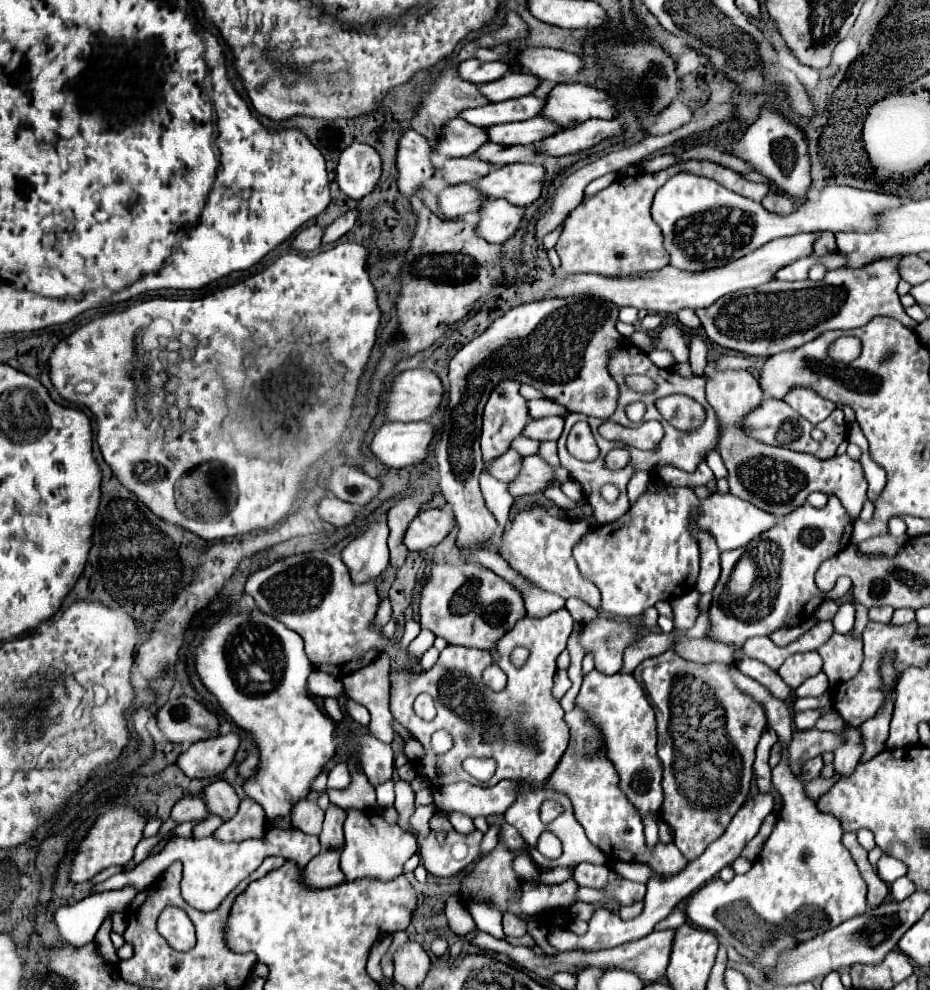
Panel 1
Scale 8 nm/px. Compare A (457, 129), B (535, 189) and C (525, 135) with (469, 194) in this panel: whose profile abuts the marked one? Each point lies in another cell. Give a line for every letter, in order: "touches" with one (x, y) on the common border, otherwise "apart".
A: apart
B: touches (481, 191)
C: apart

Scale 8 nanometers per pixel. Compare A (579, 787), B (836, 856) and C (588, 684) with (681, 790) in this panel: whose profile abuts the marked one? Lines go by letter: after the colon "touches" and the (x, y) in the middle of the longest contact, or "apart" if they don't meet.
A: touches (680, 851)
B: touches (749, 694)
C: touches (656, 738)

